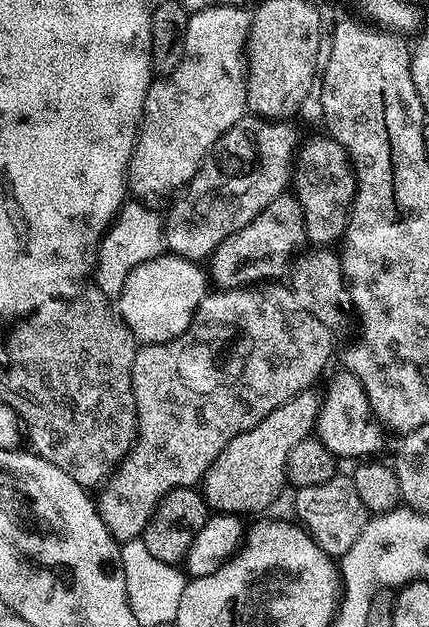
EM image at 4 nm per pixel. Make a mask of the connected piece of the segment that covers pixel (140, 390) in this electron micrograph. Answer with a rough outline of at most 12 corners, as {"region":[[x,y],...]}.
{"region":[[282,283],[210,291],[134,350],[138,435],[96,504],[136,541],[168,491],[326,369]]}

